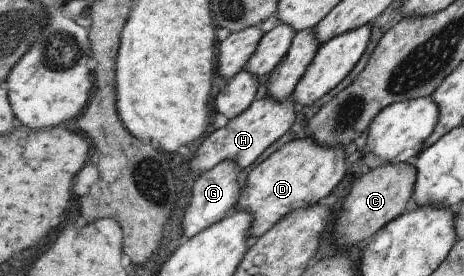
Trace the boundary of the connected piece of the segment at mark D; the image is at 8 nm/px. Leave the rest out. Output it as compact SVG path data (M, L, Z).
M308 136L288 141L250 170L244 187L238 189L235 206L251 216L247 236L254 240L289 212L317 204L340 182L345 169L343 147L319 147Z

